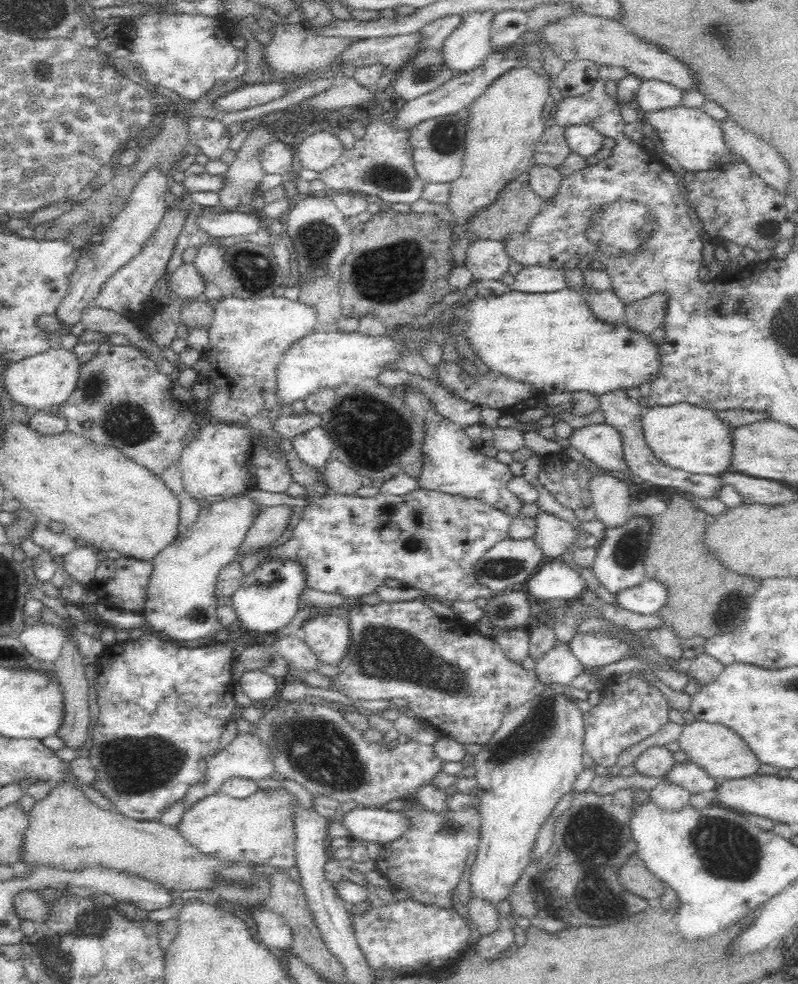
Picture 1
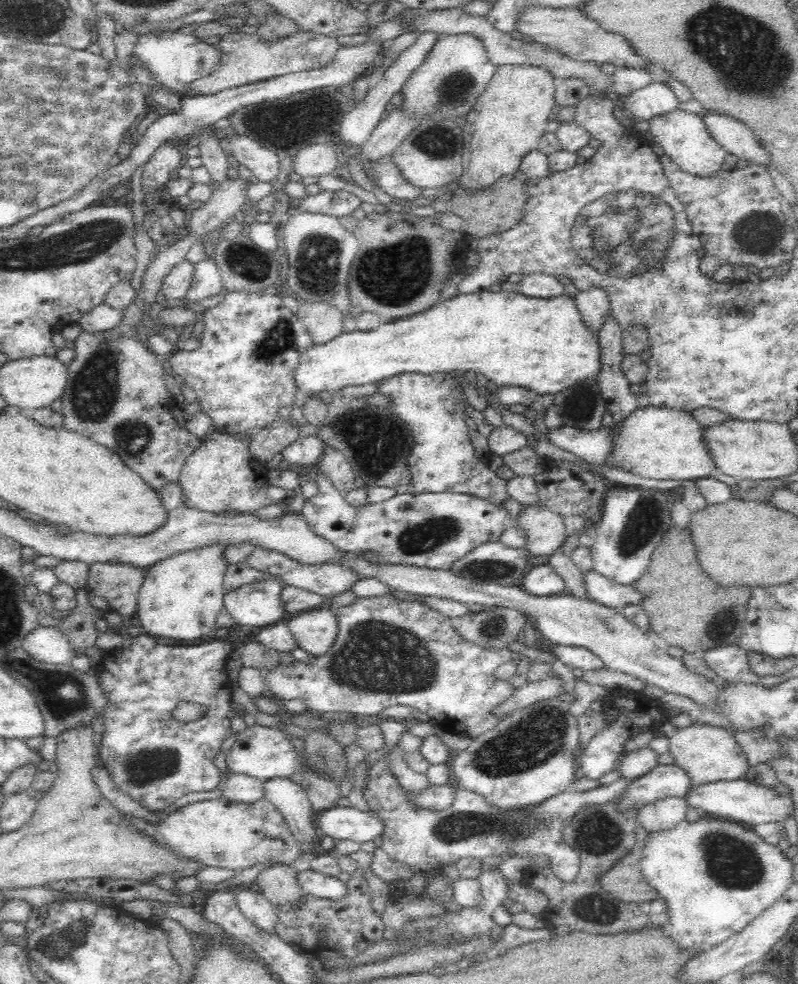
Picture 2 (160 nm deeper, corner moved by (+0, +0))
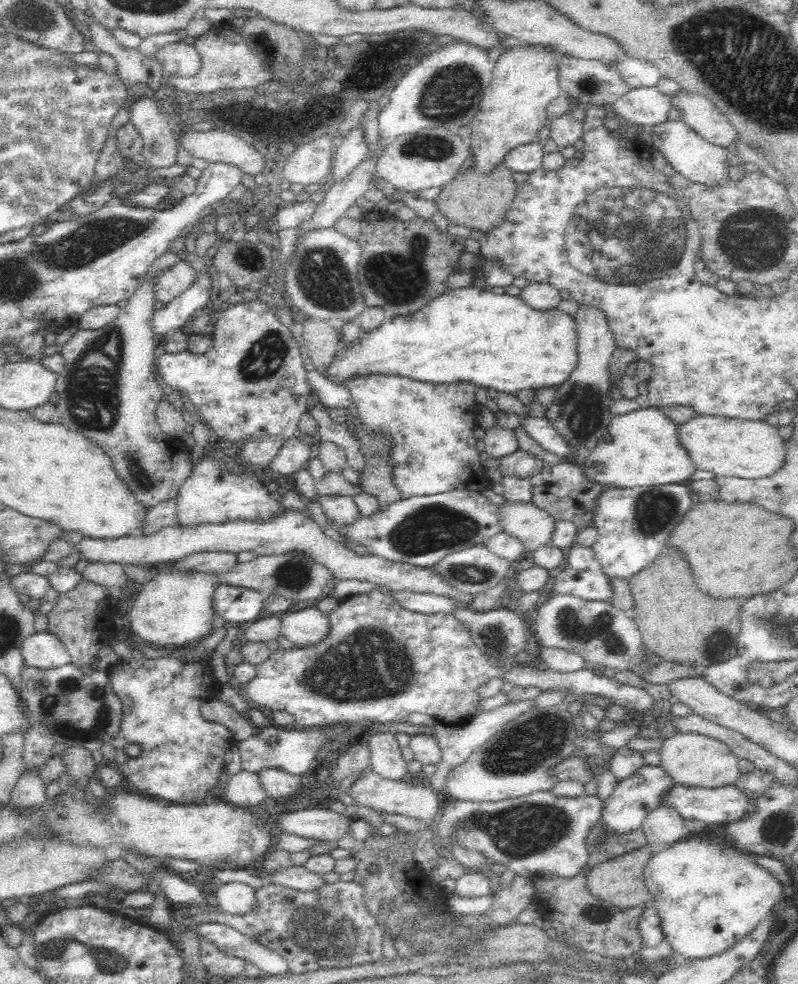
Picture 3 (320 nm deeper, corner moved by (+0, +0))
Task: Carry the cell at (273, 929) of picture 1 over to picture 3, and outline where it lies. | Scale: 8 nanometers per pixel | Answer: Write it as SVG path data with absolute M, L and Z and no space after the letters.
M244 882L220 884L216 897L218 897L220 912L246 915L256 912L256 908L258 908L254 888Z

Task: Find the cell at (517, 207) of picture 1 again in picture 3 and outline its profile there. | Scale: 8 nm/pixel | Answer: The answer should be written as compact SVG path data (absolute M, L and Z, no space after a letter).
M505 164L496 168L490 176L470 167L466 172L460 172L451 183L442 187L435 201L438 211L444 214L450 224L467 226L472 231L490 232L506 222L507 212L516 199L517 184L514 181L514 173Z

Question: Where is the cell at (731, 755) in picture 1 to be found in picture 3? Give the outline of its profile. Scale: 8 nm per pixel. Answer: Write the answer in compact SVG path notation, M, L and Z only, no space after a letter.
M676 732L663 739L659 748L660 765L674 778L676 784L684 786L714 788L735 784L742 772L739 756L720 739L699 732Z

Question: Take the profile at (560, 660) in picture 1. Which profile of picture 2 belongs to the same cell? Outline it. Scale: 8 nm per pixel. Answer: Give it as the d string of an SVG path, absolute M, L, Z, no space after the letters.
M550 672L548 678L542 680L530 680L526 685L520 686L507 702L495 709L496 715L510 715L514 711L528 706L533 702L561 696L564 692L564 678Z

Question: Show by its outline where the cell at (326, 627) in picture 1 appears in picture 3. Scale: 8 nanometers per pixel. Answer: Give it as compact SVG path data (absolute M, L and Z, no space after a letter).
M313 604L280 615L282 635L293 647L314 646L330 632L330 619Z

